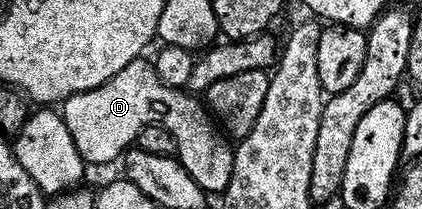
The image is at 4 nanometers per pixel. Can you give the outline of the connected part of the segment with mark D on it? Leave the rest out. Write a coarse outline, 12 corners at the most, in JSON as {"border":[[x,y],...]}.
{"border":[[148,59],[66,98],[86,165],[111,163],[148,124],[205,193],[231,182],[234,145],[196,95]]}

